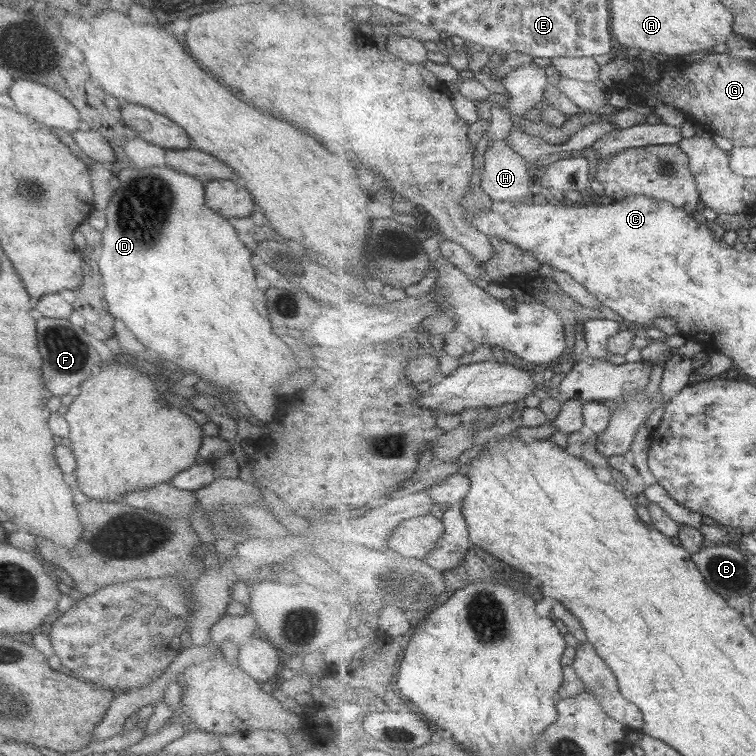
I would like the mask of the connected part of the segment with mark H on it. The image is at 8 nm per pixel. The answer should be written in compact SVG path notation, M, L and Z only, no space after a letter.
M490 139L484 153L484 173L482 177L482 189L497 202L524 203L528 201L529 181L532 169L527 169L525 159L511 149L511 145L505 139Z

